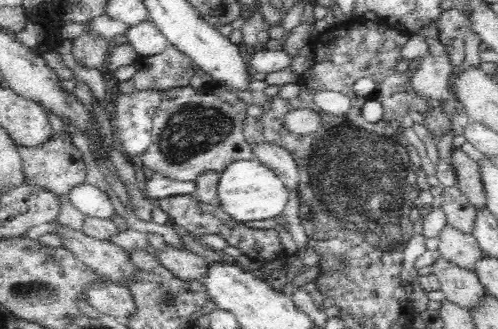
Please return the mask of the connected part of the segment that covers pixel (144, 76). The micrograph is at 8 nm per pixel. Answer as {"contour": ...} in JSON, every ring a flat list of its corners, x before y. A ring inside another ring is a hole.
{"contour":[[168,44,161,54,138,58,133,65,136,73,129,81,120,82,120,94,183,88,189,86,190,79,200,71,190,56,172,44]]}

